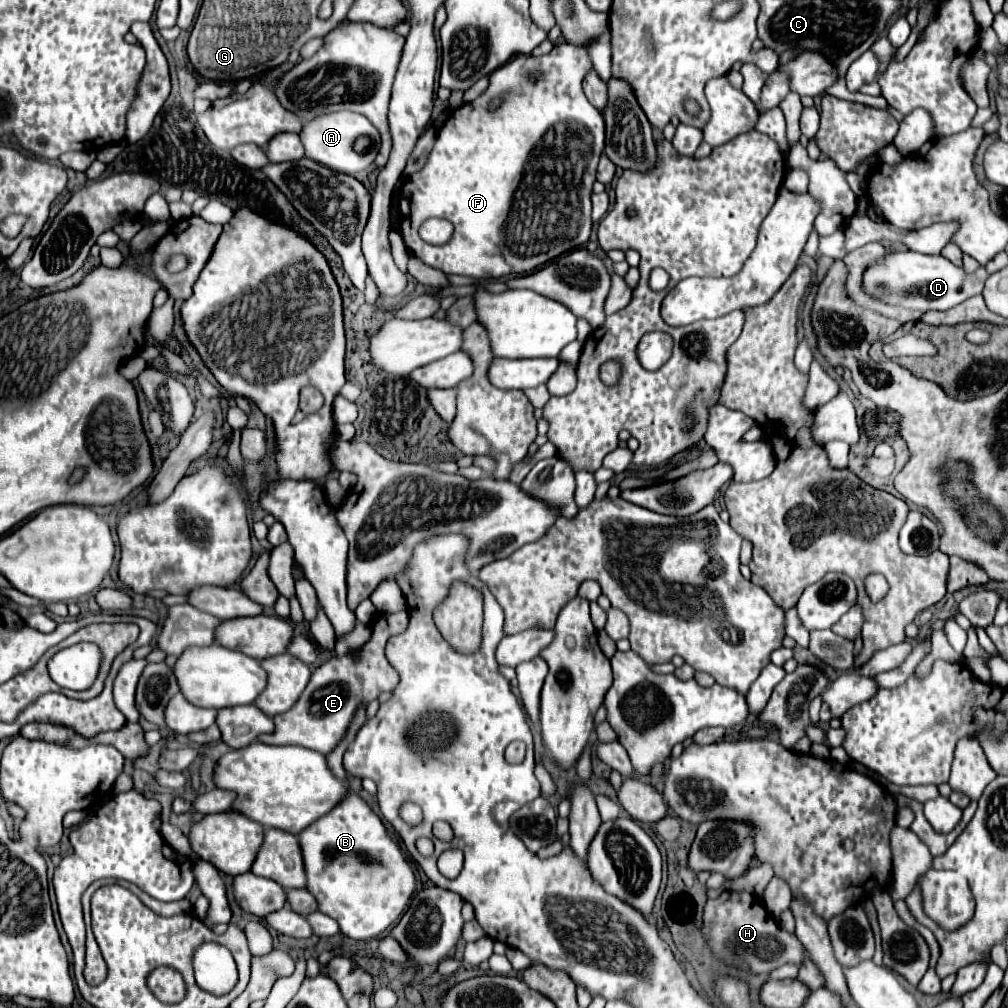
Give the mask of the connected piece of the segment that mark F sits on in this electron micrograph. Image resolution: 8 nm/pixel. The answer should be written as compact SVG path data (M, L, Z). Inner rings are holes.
M556 43L548 55L516 57L502 65L490 75L486 93L452 111L438 131L428 163L404 183L404 199L398 207L402 213L400 233L406 247L426 265L444 273L490 279L500 275L496 269L500 263L492 261L498 259L494 249L498 249L516 275L526 275L568 249L586 245L592 231L590 195L598 159L604 151L604 119L582 91L582 79L590 69L592 61L586 49ZM492 99L500 99L502 103L490 109ZM430 217L448 219L454 225L454 235L448 243L436 247L420 239L418 227ZM488 241L496 247L488 249Z

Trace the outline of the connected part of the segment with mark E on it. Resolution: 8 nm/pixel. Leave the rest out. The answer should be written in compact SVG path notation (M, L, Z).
M406 611L376 617L372 625L372 639L364 647L360 647L360 659L354 661L350 655L344 655L342 659L332 657L328 663L314 669L310 683L306 685L294 707L290 707L290 711L282 715L274 715L274 731L258 735L258 741L266 745L300 745L328 755L342 739L342 733L350 725L358 705L362 701L370 703L372 699L392 691L398 685L398 671L388 663L384 647L392 635L406 631L406 625Z

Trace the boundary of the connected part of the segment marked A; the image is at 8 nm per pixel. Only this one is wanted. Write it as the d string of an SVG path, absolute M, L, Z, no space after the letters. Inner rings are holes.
M338 111L338 113L326 113L318 115L316 119L304 123L302 131L298 133L300 141L304 145L304 153L308 159L314 159L332 171L342 171L346 175L356 175L364 171L368 165L372 165L378 147L380 147L380 135L378 129L364 117L352 111ZM358 137L368 137L370 139L370 149L366 153L356 153L354 143Z

